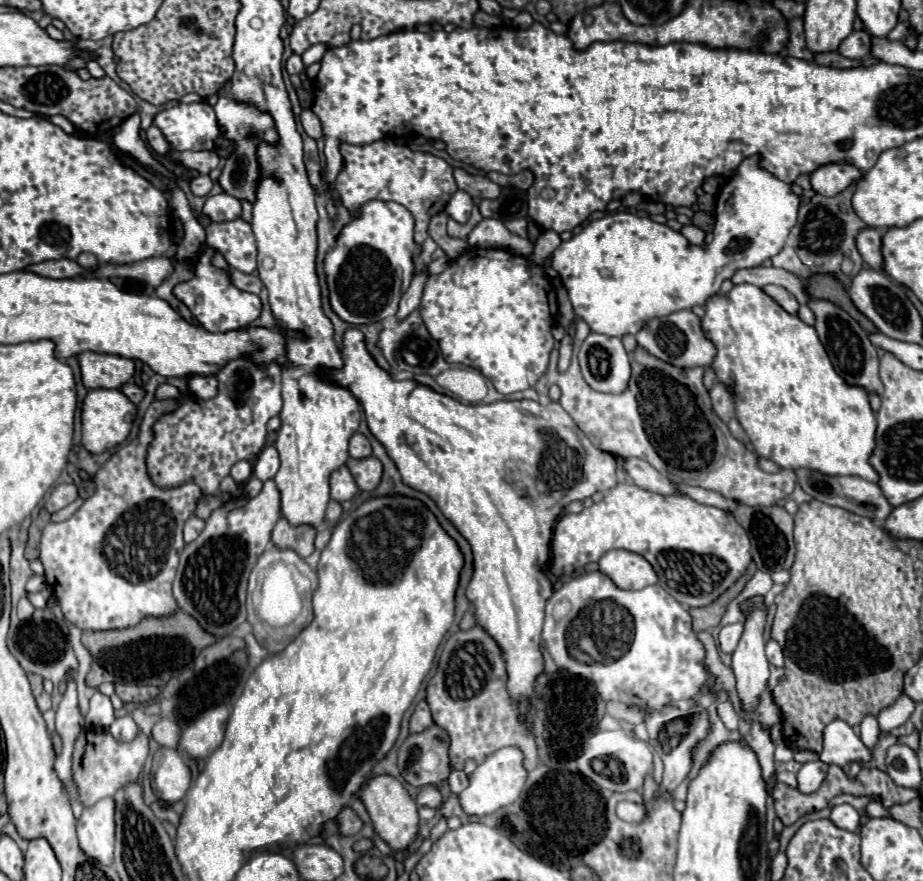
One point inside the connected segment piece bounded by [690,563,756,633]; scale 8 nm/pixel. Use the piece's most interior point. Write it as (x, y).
(705, 618)

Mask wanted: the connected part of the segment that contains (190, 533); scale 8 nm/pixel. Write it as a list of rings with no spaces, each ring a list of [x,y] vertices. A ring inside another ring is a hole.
[[[192,515],[192,517],[186,521],[186,525],[184,525],[184,541],[186,541],[186,543],[194,541],[194,539],[202,533],[202,529],[204,529],[204,521],[198,519],[196,515]]]

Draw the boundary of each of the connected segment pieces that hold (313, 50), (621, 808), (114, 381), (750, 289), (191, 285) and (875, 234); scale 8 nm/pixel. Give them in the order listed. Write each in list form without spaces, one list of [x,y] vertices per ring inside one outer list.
[[[316,43],[316,45],[312,45],[308,51],[302,53],[304,65],[308,67],[308,65],[312,65],[312,63],[318,63],[318,61],[326,55],[326,51],[328,51],[328,45],[326,45],[326,43]]]
[[[622,801],[622,803],[618,805],[618,817],[624,819],[624,821],[638,823],[638,821],[642,821],[642,817],[644,817],[644,807],[642,807],[642,805],[628,803],[628,801]]]
[[[80,353],[82,381],[86,389],[120,389],[134,375],[134,361],[118,355]]]
[[[744,283],[734,285],[728,295],[708,299],[702,329],[718,349],[712,363],[716,377],[732,389],[736,397],[736,419],[748,433],[760,457],[790,471],[804,467],[832,477],[856,475],[878,483],[880,475],[870,465],[870,455],[876,449],[876,413],[870,407],[868,391],[864,387],[848,385],[834,371],[814,327],[780,309],[780,305],[776,305],[776,301],[760,287]]]
[[[206,247],[195,262],[194,279],[180,283],[174,287],[174,295],[192,311],[192,315],[200,321],[200,325],[212,333],[224,333],[232,329],[240,329],[250,325],[260,315],[260,297],[254,293],[246,293],[236,289],[228,281],[228,271],[216,269],[210,259],[214,255],[214,249]]]
[[[864,229],[864,233],[860,233],[860,237],[858,237],[858,249],[860,249],[860,255],[864,257],[864,261],[874,271],[882,271],[884,257],[882,257],[882,233],[880,233],[880,229]]]

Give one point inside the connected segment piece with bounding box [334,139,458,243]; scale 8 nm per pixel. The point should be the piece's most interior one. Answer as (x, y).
(382, 170)

